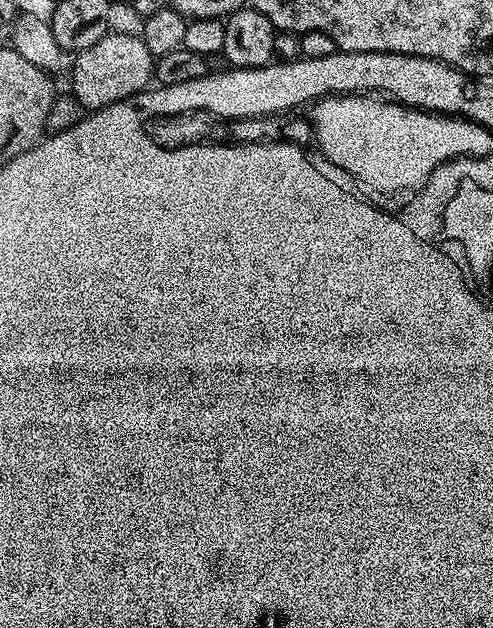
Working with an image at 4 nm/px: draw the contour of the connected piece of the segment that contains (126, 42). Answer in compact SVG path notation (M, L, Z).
M106 33L93 47L74 54L75 66L71 69L70 92L80 100L87 111L109 107L109 103L130 101L152 84L155 75L155 58L145 47L142 36L131 33Z

